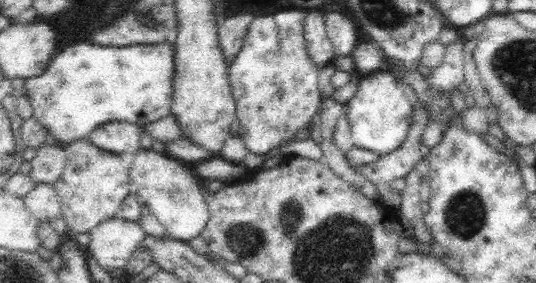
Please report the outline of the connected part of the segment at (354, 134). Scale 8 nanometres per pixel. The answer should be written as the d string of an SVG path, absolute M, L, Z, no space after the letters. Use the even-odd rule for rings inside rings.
M374 71L358 76L360 84L356 96L353 96L345 109L349 118L351 140L355 147L386 156L403 145L409 132L413 113L411 104L405 95L402 84L391 71Z

